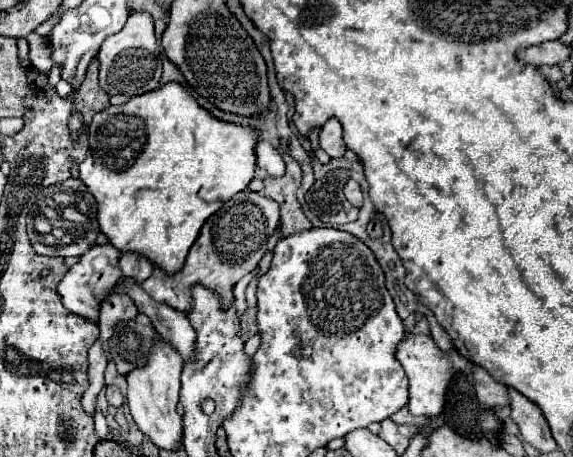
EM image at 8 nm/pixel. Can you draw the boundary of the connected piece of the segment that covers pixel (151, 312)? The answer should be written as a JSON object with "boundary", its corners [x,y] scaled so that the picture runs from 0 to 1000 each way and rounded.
{"boundary":[[[246,624],[225,628],[225,646],[236,659],[239,676],[246,685],[253,685],[267,702],[274,729],[284,742],[291,742],[295,751],[302,751],[319,786],[330,786],[337,777],[340,724],[333,720],[330,702],[326,702],[326,689],[312,685],[309,676],[298,676],[298,672],[291,672],[284,663],[274,663],[271,654],[264,654],[246,632]]]}

